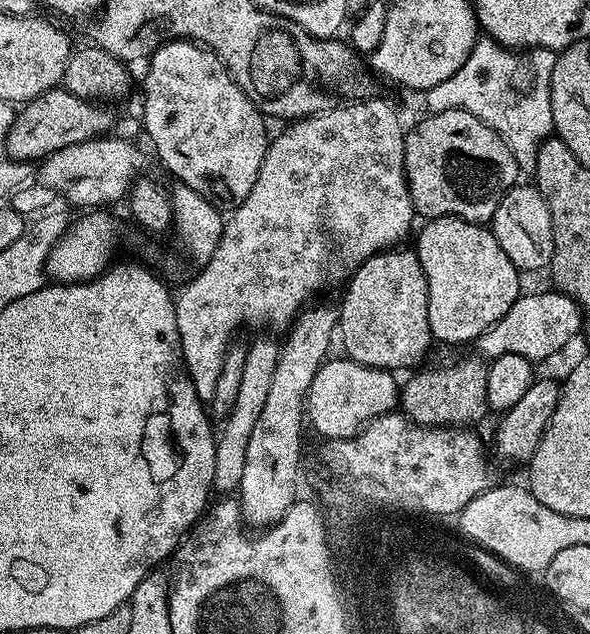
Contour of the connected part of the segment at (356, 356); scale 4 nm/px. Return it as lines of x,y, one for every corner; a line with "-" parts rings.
390,248
373,254
352,271
348,279
349,287
341,298
339,305
339,335
345,345
344,353
354,362
364,366
374,366
380,370
398,372
421,362
429,345
435,339
427,320
427,276
419,264
416,253
412,249

